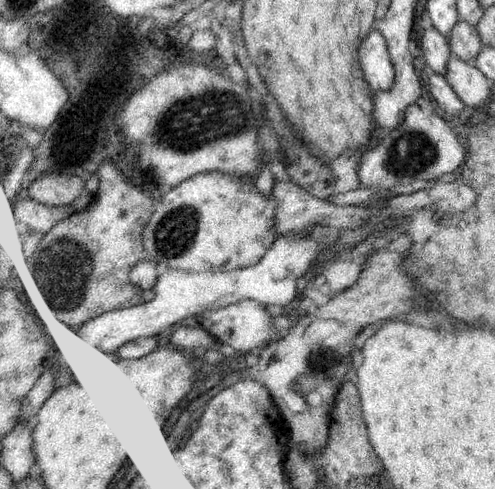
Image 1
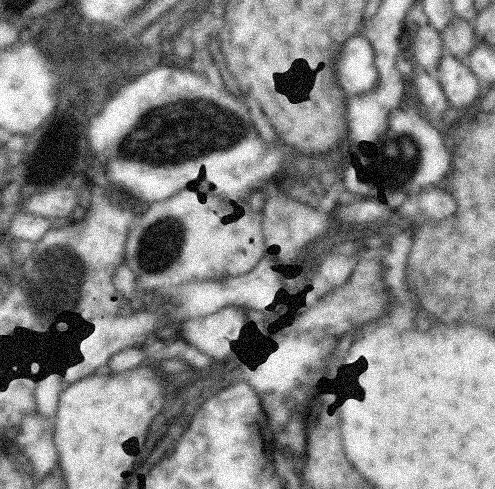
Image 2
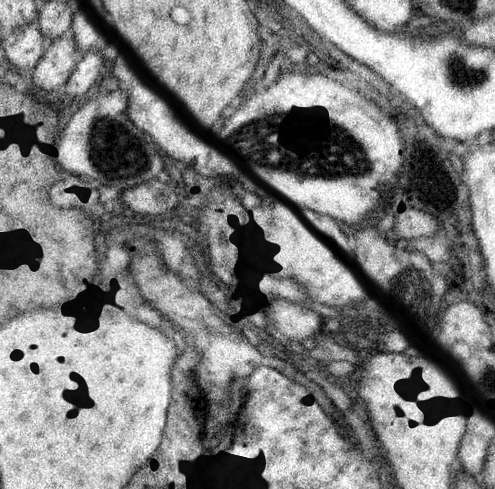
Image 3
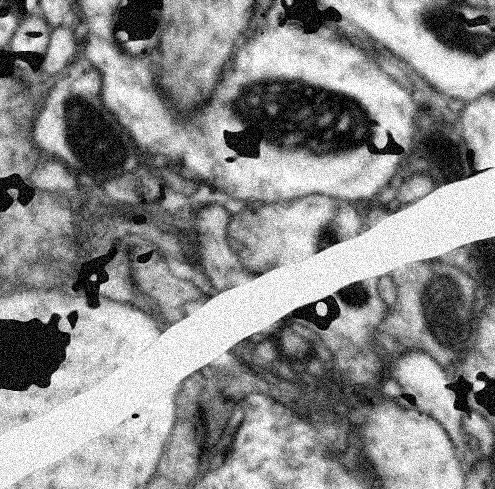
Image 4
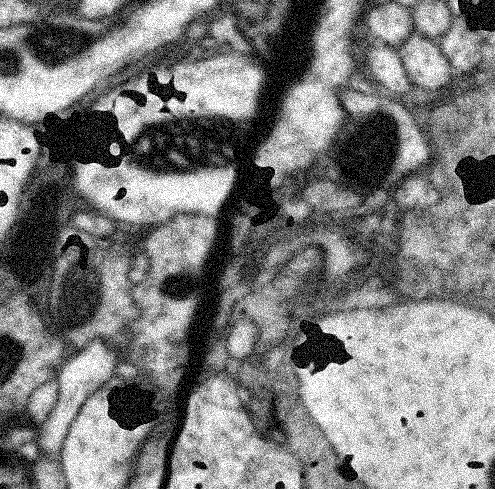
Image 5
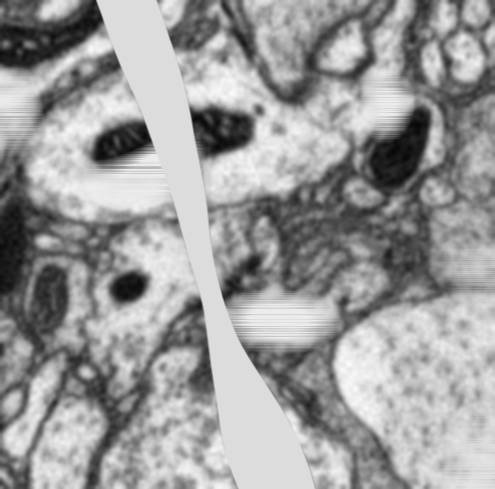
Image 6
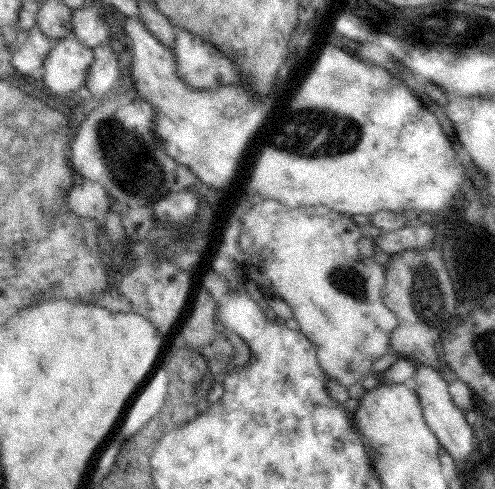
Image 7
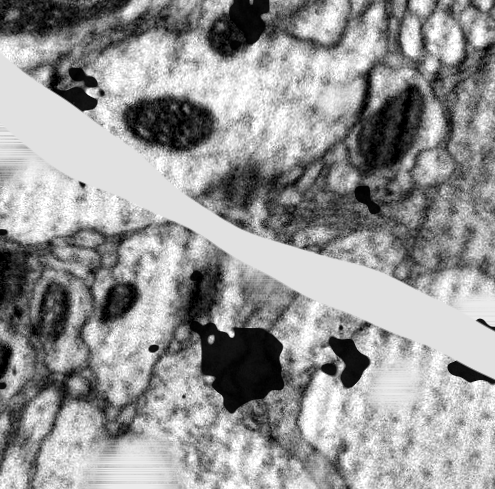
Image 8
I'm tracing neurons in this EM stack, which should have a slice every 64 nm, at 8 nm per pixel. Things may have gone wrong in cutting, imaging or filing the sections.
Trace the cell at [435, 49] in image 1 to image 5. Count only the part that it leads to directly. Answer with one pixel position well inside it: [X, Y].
[389, 22]

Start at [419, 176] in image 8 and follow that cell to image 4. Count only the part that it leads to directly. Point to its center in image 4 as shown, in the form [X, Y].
[55, 177]

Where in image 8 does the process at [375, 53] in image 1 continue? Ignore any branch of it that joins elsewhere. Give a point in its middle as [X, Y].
[324, 22]

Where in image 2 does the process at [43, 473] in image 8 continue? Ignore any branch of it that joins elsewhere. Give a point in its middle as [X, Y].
[100, 422]

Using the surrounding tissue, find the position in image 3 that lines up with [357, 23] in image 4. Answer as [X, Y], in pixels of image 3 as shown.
[357, 60]

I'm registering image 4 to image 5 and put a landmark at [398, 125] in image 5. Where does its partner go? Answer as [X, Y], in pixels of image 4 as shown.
[62, 102]

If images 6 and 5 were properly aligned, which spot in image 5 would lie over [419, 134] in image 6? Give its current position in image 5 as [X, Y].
[386, 133]

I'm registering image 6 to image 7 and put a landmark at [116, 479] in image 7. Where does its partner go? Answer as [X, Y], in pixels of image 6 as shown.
[388, 478]

